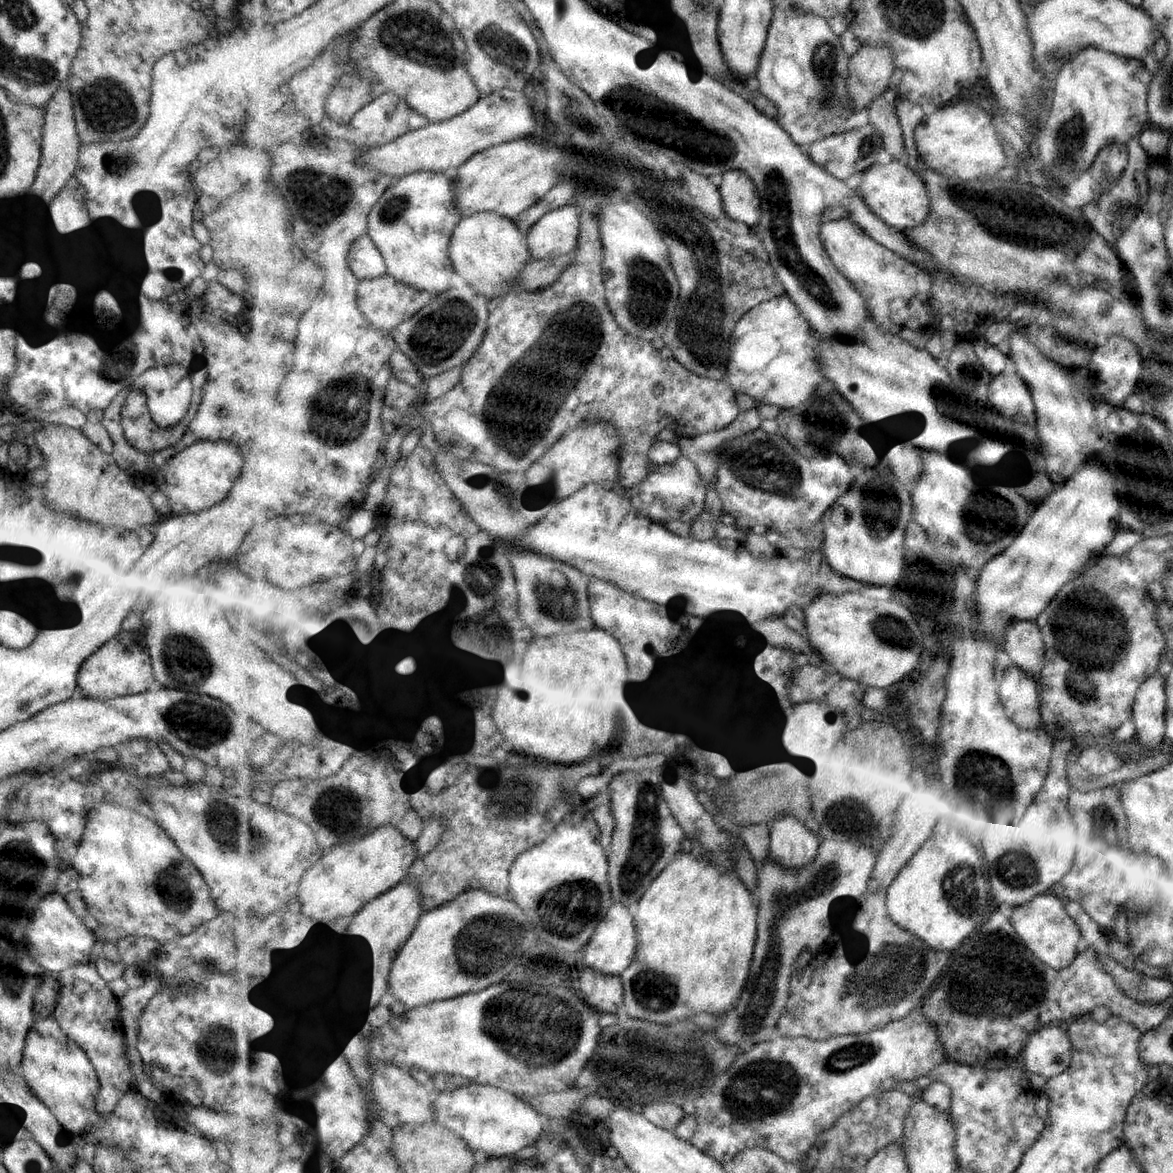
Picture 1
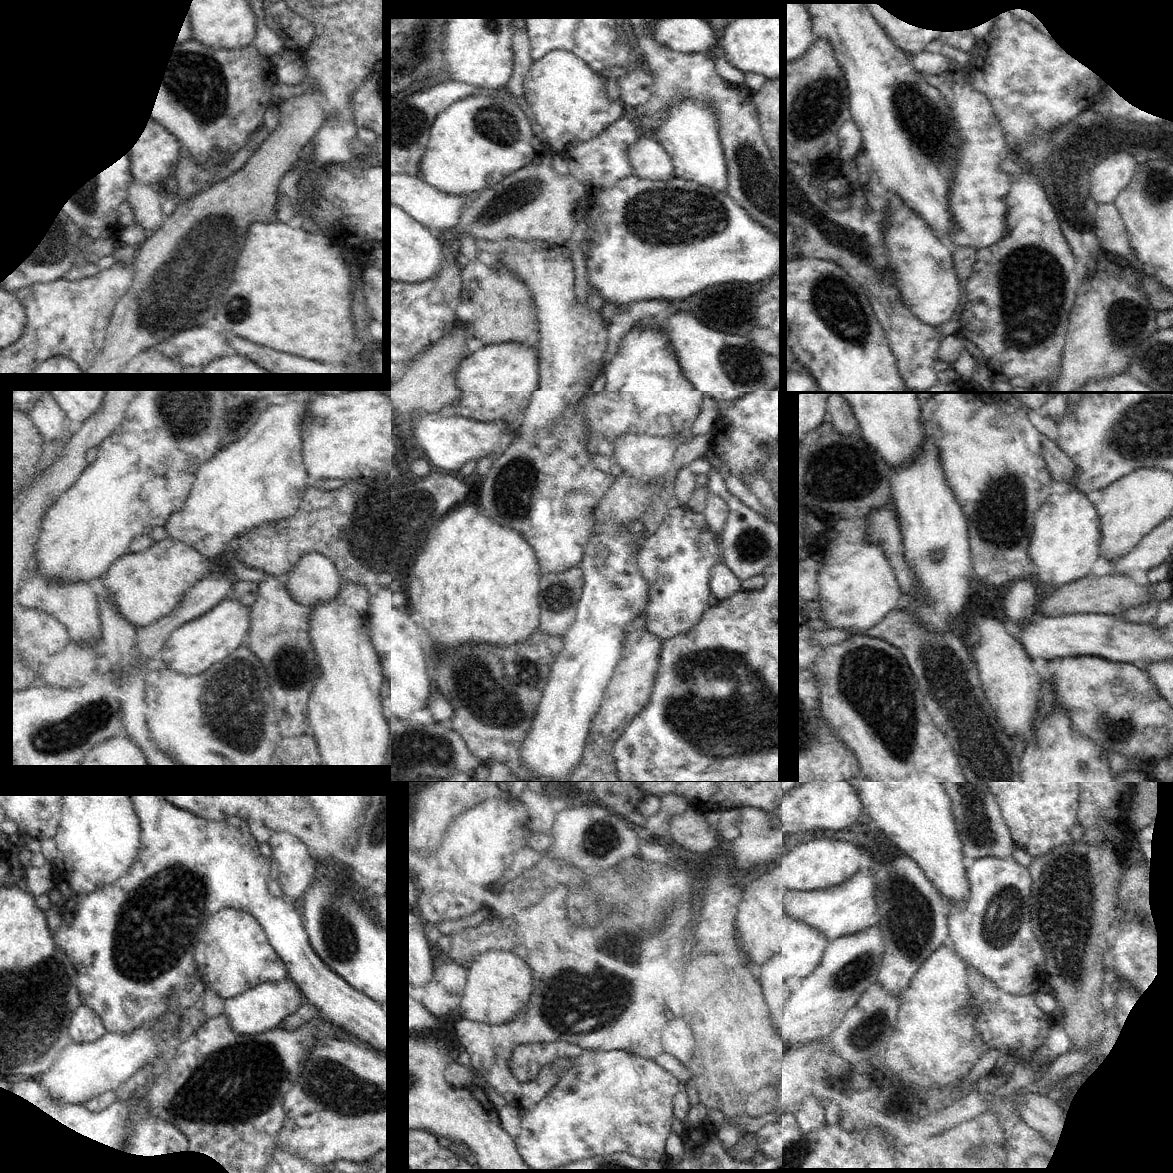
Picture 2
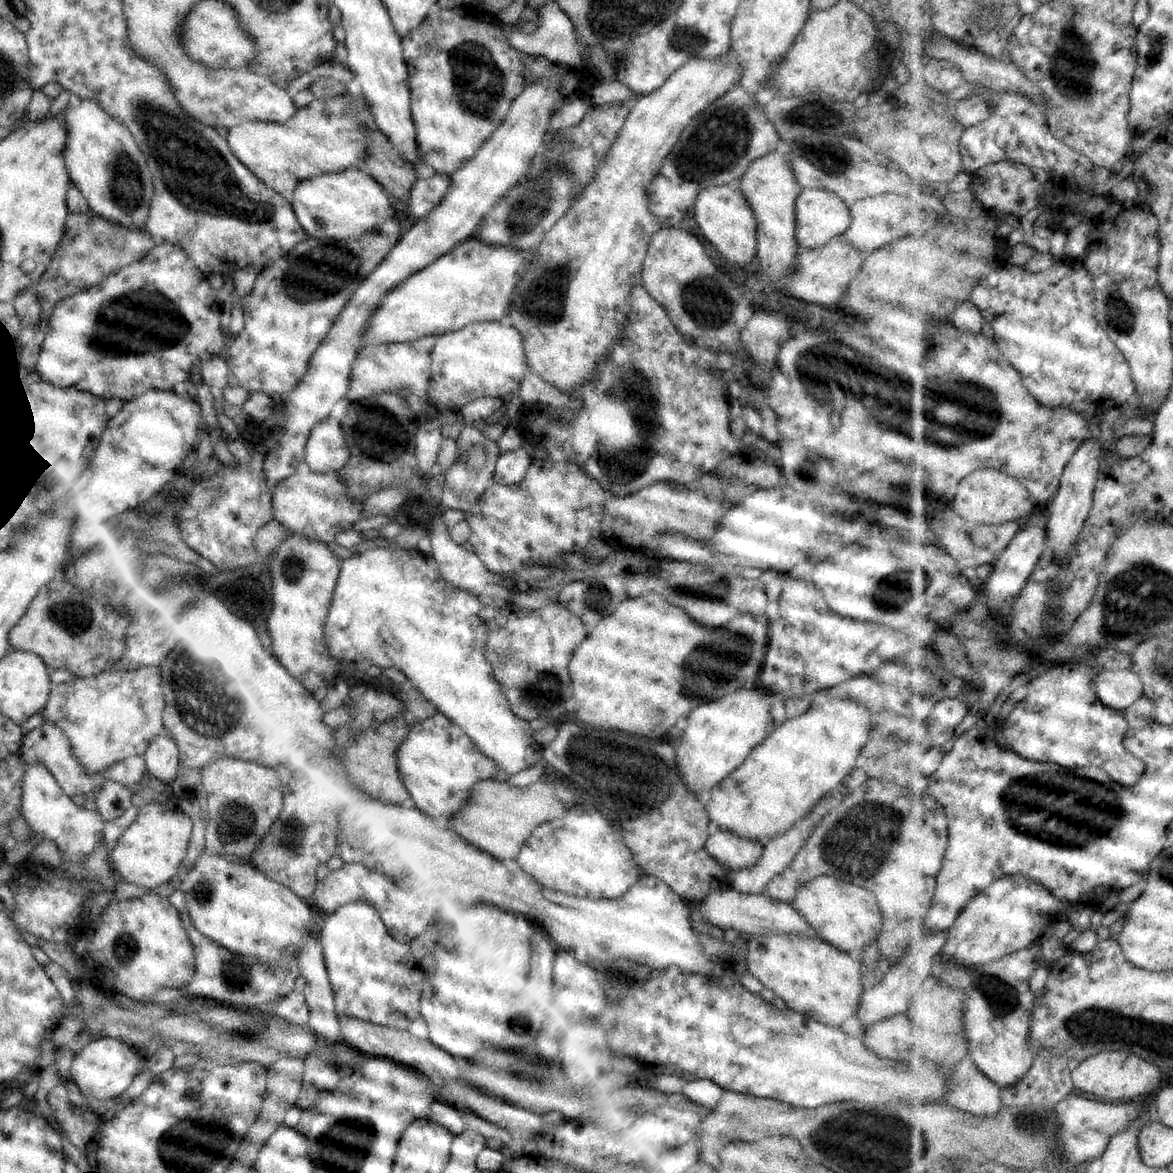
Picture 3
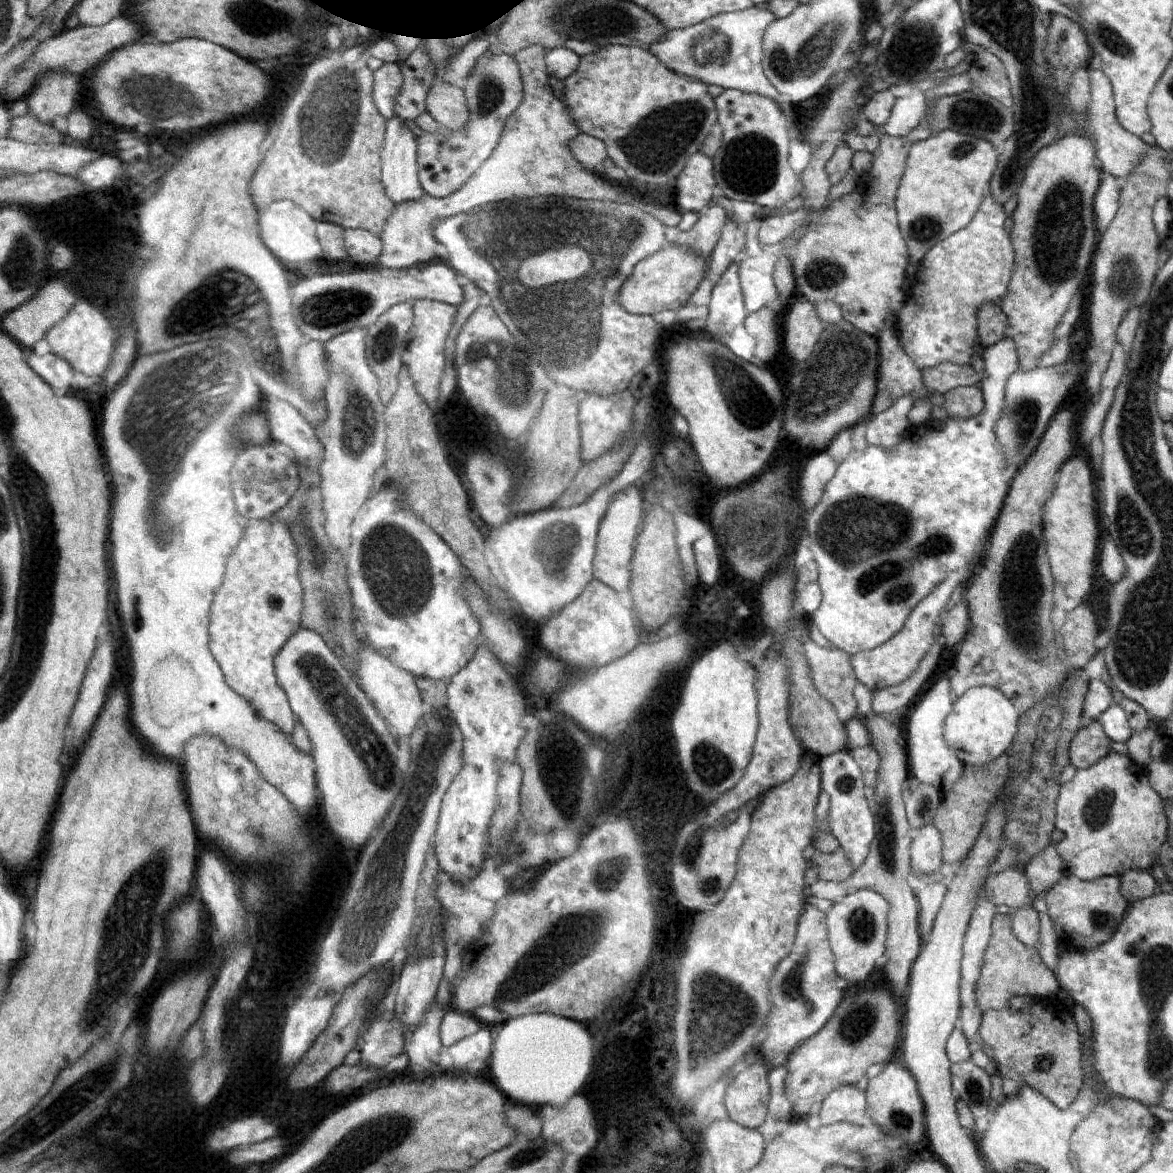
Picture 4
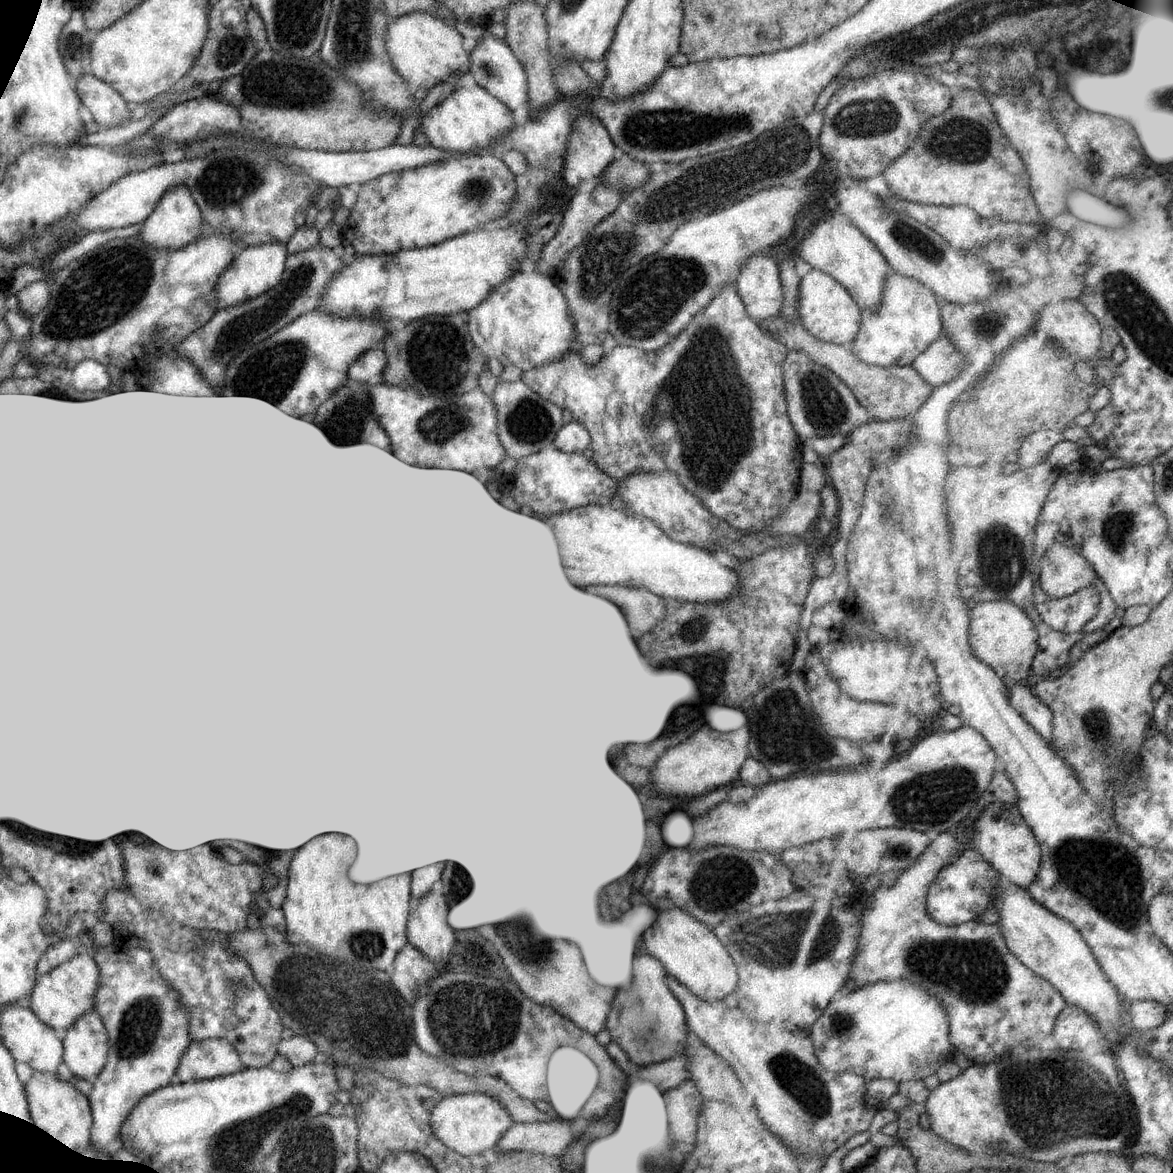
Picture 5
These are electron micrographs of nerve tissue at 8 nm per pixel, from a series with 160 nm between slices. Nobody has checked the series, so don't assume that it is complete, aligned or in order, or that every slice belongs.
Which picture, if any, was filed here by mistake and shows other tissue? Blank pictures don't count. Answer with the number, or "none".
4

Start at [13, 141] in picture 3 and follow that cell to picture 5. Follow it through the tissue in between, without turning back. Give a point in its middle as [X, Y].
[153, 47]

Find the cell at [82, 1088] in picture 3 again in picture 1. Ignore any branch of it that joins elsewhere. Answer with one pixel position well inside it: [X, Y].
[1047, 1053]

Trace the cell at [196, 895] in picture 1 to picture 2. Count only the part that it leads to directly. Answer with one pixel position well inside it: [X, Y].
[97, 838]

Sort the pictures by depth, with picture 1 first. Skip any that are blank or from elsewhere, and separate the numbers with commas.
1, 5, 2, 3

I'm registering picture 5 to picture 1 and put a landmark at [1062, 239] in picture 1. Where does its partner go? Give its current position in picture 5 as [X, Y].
[276, 91]

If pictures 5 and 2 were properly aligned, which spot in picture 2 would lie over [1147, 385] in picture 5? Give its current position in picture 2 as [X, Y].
[742, 1161]

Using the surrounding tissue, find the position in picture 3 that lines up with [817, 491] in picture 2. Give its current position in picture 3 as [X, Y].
[396, 436]

